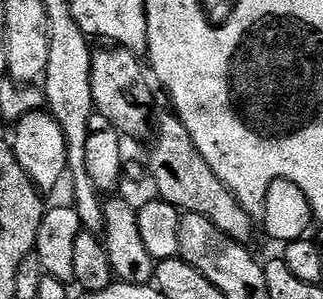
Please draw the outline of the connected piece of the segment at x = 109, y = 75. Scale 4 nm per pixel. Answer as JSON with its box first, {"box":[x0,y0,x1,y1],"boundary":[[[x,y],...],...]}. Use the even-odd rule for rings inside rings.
{"box":[90,48,152,139],"boundary":[[[106,48],[108,49],[95,50],[92,56],[90,81],[93,106],[119,134],[136,139],[147,134],[149,136],[152,131],[152,113],[150,117],[149,109],[152,95],[143,77],[141,60],[124,48]]]}

